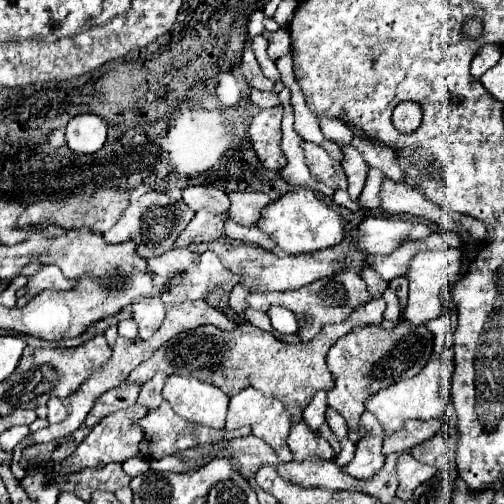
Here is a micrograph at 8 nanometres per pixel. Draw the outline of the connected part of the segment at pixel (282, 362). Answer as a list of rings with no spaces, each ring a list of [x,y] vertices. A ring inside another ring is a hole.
[[[372,298],[370,302],[360,304],[344,322],[328,324],[318,332],[318,336],[314,336],[314,340],[300,342],[296,346],[284,344],[276,340],[270,332],[260,332],[258,328],[246,322],[240,322],[230,332],[220,330],[216,326],[200,326],[194,330],[186,330],[176,338],[168,340],[164,346],[160,346],[152,358],[136,366],[130,372],[128,382],[144,384],[156,372],[164,372],[168,376],[196,376],[198,380],[206,380],[208,384],[220,388],[228,396],[234,396],[236,392],[252,386],[264,396],[280,400],[290,414],[290,424],[294,426],[302,418],[302,412],[306,404],[310,404],[314,392],[328,392],[334,388],[334,378],[330,372],[326,372],[326,352],[330,350],[330,346],[360,324],[380,324],[384,320],[384,308],[386,302],[382,298]]]

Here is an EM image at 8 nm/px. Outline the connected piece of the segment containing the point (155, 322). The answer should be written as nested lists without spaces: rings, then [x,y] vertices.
[[[150,296],[136,300],[132,304],[132,312],[134,312],[134,322],[138,324],[138,338],[146,340],[160,328],[166,310],[158,296]]]

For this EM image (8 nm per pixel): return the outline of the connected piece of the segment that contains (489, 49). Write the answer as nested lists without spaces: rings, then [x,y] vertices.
[[[486,44],[482,46],[482,50],[474,56],[472,60],[472,68],[470,68],[470,74],[478,80],[486,70],[490,70],[498,60],[500,60],[500,46],[496,44]]]

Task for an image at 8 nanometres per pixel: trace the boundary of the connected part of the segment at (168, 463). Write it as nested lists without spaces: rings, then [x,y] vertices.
[[[168,456],[168,458],[160,458],[160,460],[148,458],[148,466],[150,466],[150,470],[158,470],[158,472],[190,472],[190,470],[198,468],[198,466],[180,462],[176,456]]]

